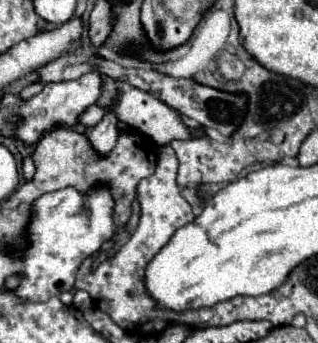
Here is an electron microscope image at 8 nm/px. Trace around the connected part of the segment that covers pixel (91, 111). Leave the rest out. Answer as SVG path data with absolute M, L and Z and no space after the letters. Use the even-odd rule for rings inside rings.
M90 105L86 111L80 113L78 123L86 125L86 127L94 127L94 125L98 123L98 119L102 119L104 111L106 111L106 109L102 109L102 107L98 107L98 105Z

